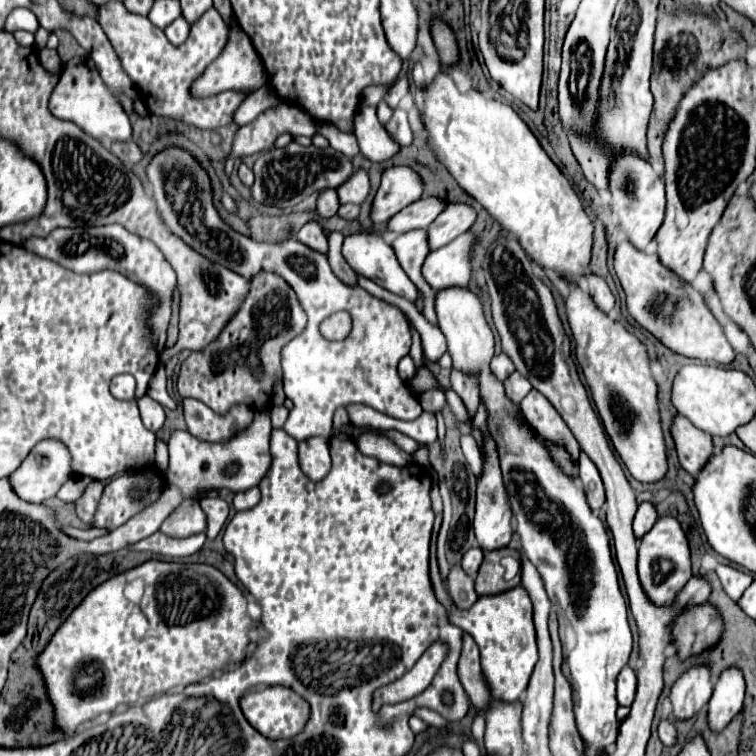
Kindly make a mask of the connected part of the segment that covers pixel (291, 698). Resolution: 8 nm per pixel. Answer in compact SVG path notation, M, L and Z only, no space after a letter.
M281 685L267 687L265 691L259 691L259 693L245 695L241 699L241 709L243 709L247 721L267 739L289 739L289 737L297 735L305 727L307 717L309 717L307 701L301 699L295 691L281 687Z

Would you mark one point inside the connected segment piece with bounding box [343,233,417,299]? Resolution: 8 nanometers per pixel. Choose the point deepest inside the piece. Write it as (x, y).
(371, 257)

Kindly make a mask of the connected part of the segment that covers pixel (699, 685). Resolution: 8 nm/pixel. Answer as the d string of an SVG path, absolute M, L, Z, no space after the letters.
M693 667L683 673L671 689L671 717L675 721L687 721L697 715L701 707L707 705L713 693L711 675L707 667Z

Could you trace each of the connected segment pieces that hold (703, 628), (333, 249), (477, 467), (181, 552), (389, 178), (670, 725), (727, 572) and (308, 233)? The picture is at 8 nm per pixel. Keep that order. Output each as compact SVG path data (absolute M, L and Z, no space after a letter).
M707 601L701 605L691 605L673 619L671 645L679 661L685 661L713 649L721 641L721 631L725 631L725 625L713 603Z
M331 233L329 235L329 261L341 257L341 243L343 243L343 233Z
M470 434L462 435L460 439L462 452L467 461L467 465L476 477L479 477L482 472L482 460L479 447L476 440Z
M161 531L153 533L151 537L139 541L137 545L129 545L133 551L153 551L157 555L167 555L167 557L187 557L197 553L205 543L205 535L193 535L187 539L175 539L167 537Z
M389 167L383 173L381 187L371 205L371 221L385 223L409 203L421 199L423 181L409 167Z
M663 719L659 723L659 739L665 747L673 747L677 743L677 729L671 719Z
M719 565L717 567L717 575L723 583L723 589L725 593L733 599L733 601L739 601L741 595L745 593L745 589L749 587L749 583L753 583L753 575L747 573L747 571L739 571L735 567L729 567L729 565Z
M309 221L307 225L303 225L297 233L297 239L301 243L305 243L307 247L311 247L313 251L319 251L323 255L327 255L327 237L323 233L323 229L315 223L315 221Z

